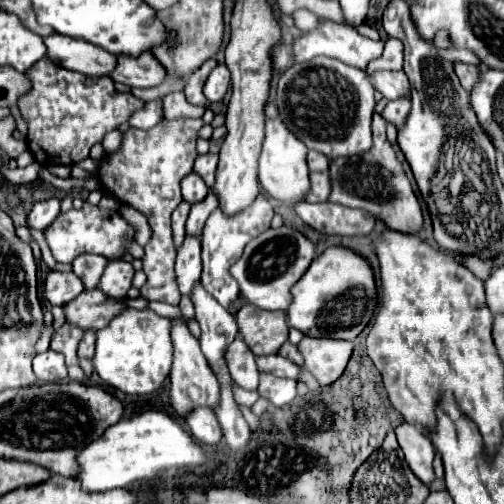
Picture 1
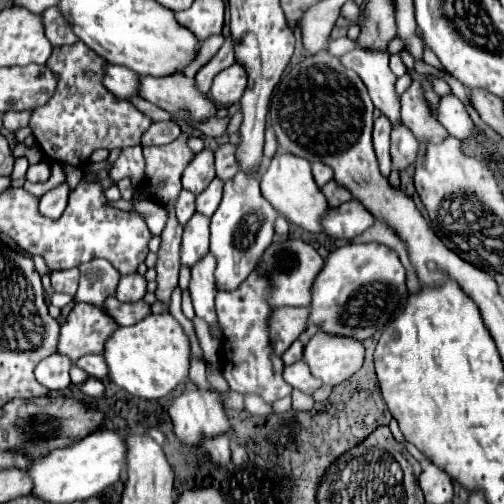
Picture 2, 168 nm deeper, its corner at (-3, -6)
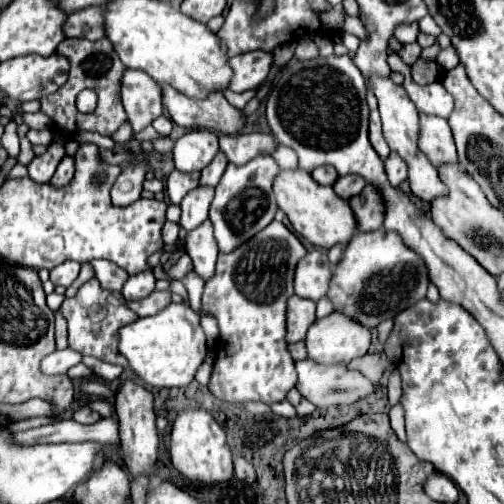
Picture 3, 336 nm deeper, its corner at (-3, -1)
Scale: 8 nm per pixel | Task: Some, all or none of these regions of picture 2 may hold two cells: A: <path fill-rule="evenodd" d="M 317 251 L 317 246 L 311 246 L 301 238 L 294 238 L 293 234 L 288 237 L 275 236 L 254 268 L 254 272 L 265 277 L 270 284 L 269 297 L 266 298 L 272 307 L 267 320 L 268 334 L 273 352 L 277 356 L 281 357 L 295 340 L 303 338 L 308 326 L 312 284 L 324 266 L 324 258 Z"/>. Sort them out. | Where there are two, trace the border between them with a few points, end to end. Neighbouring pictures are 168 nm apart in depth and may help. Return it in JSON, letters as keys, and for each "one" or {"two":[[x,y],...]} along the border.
{"A":{"two":[[308,307],[281,306],[272,309]]}}

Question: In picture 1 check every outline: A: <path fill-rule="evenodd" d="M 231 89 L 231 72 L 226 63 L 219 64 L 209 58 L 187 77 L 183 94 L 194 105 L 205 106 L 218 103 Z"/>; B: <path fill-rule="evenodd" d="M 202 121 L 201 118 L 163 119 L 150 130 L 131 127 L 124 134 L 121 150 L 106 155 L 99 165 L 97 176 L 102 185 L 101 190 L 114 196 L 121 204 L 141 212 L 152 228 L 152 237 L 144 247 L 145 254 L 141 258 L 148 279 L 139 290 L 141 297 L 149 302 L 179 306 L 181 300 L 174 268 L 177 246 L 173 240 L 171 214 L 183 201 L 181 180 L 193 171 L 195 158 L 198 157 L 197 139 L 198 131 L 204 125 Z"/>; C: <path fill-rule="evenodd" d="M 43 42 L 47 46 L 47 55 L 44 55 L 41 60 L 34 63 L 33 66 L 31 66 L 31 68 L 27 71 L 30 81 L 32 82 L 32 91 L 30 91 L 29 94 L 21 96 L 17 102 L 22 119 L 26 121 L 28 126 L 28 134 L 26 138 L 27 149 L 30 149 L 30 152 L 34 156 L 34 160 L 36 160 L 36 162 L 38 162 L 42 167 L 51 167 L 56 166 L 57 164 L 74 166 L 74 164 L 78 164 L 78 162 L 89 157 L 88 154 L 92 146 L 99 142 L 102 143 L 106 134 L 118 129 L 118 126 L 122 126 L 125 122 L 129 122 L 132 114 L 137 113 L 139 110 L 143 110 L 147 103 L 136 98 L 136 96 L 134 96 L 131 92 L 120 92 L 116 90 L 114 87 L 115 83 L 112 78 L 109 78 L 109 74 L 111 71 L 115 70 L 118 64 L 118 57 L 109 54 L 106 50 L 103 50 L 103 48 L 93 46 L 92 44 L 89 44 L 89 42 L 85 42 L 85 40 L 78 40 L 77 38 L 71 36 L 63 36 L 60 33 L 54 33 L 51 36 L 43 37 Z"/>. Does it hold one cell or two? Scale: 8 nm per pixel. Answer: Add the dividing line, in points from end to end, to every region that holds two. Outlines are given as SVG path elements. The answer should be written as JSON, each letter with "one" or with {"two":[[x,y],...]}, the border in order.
{"A":{"two":[[218,63],[209,72],[203,84],[203,95],[208,103]]},"B":"one","C":{"two":[[46,56],[73,71],[108,77]]}}

